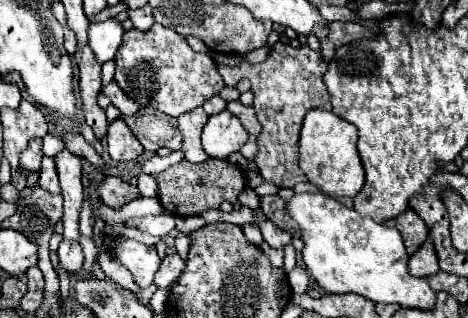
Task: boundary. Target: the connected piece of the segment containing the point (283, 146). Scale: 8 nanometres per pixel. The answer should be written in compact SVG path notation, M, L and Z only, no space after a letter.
M277 42L271 48L267 60L261 64L249 64L243 60L237 66L217 64L217 70L223 76L225 86L237 86L237 82L243 80L243 76L251 80L251 92L255 94L253 108L255 108L257 120L263 126L257 140L259 152L255 156L255 162L261 170L263 180L279 188L293 188L299 182L307 182L307 176L303 174L297 162L299 130L309 110L313 108L331 110L331 96L327 92L327 86L323 84L327 62L321 56L321 52L315 52L309 46L295 48L291 44Z

